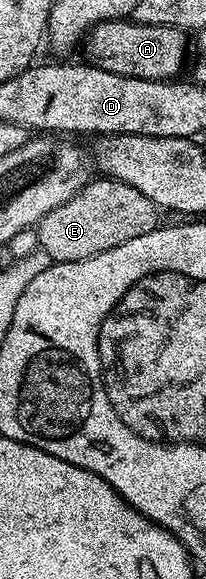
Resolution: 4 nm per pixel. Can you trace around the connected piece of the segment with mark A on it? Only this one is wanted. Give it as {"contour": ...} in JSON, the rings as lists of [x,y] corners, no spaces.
{"contour":[[[130,18],[110,19],[104,23],[97,23],[81,44],[82,58],[90,61],[94,66],[105,69],[109,73],[117,73],[125,77],[138,79],[166,79],[174,80],[175,75],[183,67],[183,62],[189,59],[189,35],[182,27],[166,27],[165,25],[145,25]]]}

